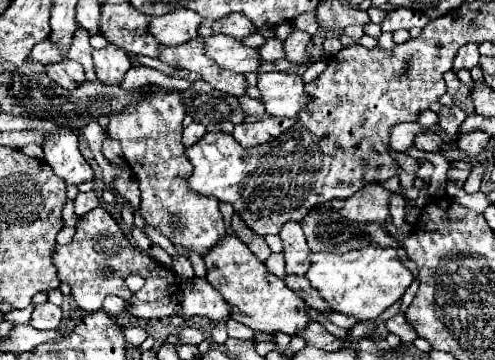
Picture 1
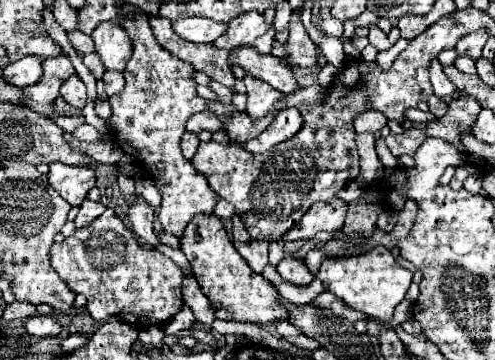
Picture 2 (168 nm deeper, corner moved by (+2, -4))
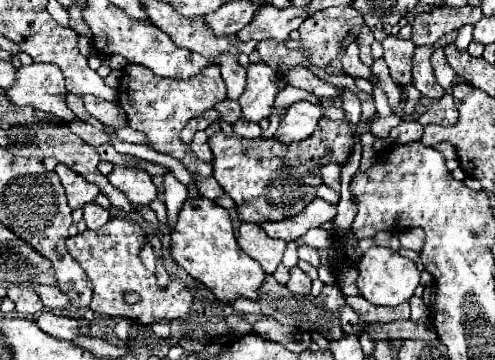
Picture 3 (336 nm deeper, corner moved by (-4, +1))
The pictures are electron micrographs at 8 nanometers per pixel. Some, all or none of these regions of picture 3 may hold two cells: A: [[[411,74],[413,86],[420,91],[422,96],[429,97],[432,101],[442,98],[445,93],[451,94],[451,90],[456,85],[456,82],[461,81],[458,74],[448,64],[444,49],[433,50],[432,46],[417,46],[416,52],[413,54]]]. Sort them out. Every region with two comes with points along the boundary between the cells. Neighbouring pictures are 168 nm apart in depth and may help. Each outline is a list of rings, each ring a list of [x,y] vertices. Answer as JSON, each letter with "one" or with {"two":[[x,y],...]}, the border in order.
{"A":{"two":[[433,50],[429,56],[433,75],[437,83],[446,92]]}}

